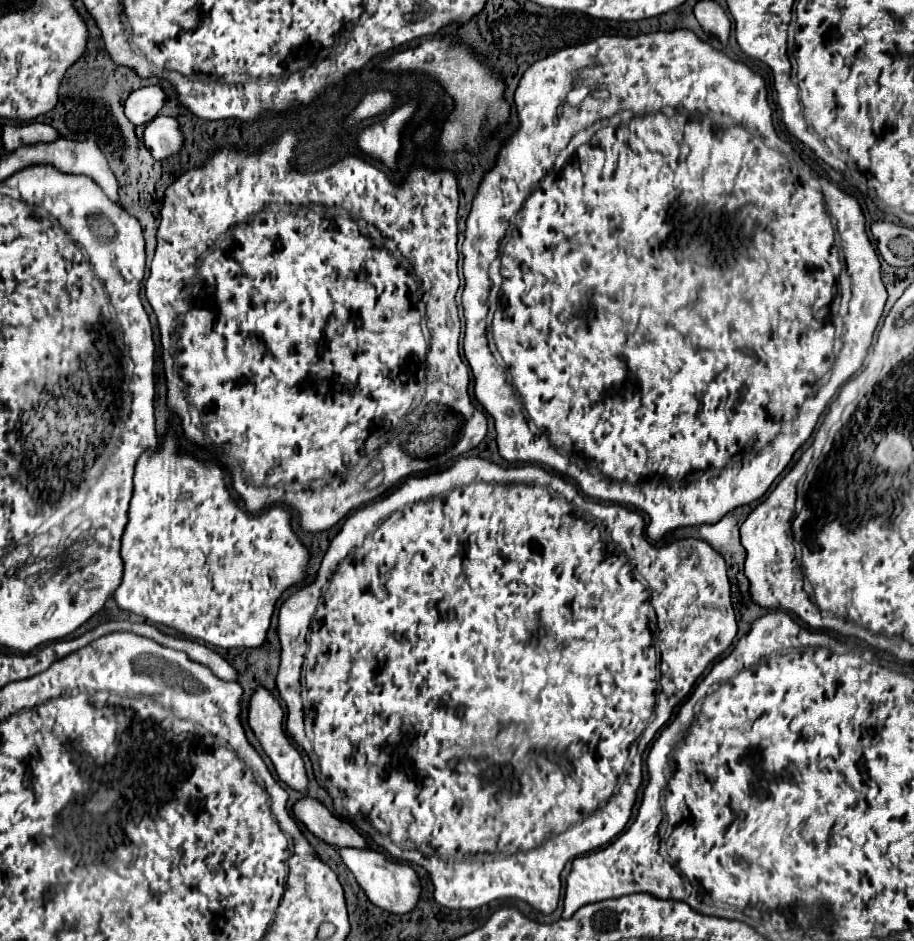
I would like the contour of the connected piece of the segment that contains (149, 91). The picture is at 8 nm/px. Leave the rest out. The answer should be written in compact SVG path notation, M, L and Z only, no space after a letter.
M161 86L139 88L139 90L131 92L131 96L127 98L127 106L125 106L127 118L135 126L147 124L157 116L157 112L163 108L165 100L167 100L167 94Z

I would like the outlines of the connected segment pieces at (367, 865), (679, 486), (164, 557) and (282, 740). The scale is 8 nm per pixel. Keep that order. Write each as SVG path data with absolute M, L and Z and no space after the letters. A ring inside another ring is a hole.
M339 848L339 854L341 854L345 866L353 872L357 884L365 890L367 898L375 906L379 906L391 914L407 914L415 908L419 894L421 894L421 882L419 882L417 872L409 864L387 860L381 852L375 852L375 850Z
M673 30L673 32L651 32L651 34L643 34L643 36L635 36L635 38L627 38L627 36L601 36L601 38L597 38L597 40L593 40L593 42L589 42L589 44L581 44L581 46L573 46L573 48L565 48L565 50L561 50L561 52L555 52L555 54L553 54L553 56L547 56L547 58L545 58L545 60L539 60L539 62L537 62L537 64L533 64L533 68L529 68L529 72L525 72L525 76L523 76L523 78L521 78L521 82L519 82L519 88L517 88L517 92L515 92L515 106L517 106L517 114L519 114L519 120L521 120L521 126L519 126L519 130L517 130L517 132L515 132L515 134L513 134L513 136L511 136L511 138L509 138L509 140L507 140L507 144L505 144L505 146L503 146L503 150L501 150L501 152L499 152L499 158L497 158L497 164L495 164L495 168L491 168L491 170L489 170L489 172L487 172L487 174L485 174L485 178L483 178L483 182L481 182L481 186L479 186L479 192L477 192L477 196L475 196L475 200L473 200L473 206L471 206L471 212L469 212L469 218L467 218L467 230L465 230L465 242L463 242L463 258L465 258L465 260L463 260L463 274L465 274L465 290L463 290L463 310L465 310L465 342L463 342L463 350L465 350L465 358L467 358L467 362L469 362L469 366L471 366L471 370L473 370L473 376L475 376L475 398L477 398L477 400L479 400L479 402L481 402L481 406L483 406L483 408L485 408L485 410L487 410L487 412L489 412L489 414L491 414L491 416L493 416L493 420L495 420L495 428L497 428L497 446L499 446L499 454L501 454L501 456L503 456L503 458L507 458L507 460L509 460L509 462L529 462L529 464L543 464L543 466L549 466L549 468L553 468L553 470L555 470L555 472L559 472L559 474L563 474L563 476L567 476L567 478L571 478L571 480L575 480L575 482L577 482L577 484L579 484L579 488L581 488L581 490L583 490L583 492L585 492L585 494L587 494L587 496L591 496L591 498L597 498L597 500L601 500L601 502L613 502L613 504L623 504L623 506L627 506L627 504L629 504L629 506L631 506L631 508L637 508L637 510L641 510L641 512L643 512L643 514L645 514L645 516L647 516L647 518L649 518L649 520L647 520L647 536L649 536L649 538L651 538L651 540L659 540L659 538L661 538L661 536L663 536L663 534L667 534L667 532L669 532L669 530L675 530L675 528L679 528L679 526L699 526L699 524L715 524L715 522L719 522L719 520L721 520L721 518L723 518L723 516L725 516L725 514L727 514L727 512L731 512L731 510L735 510L735 508L737 508L737 506L745 506L745 504L751 504L751 502L755 502L755 500L759 500L759 498L763 498L763 496L765 496L765 494L767 494L767 490L769 490L769 488L771 488L771 484L773 484L773 482L775 482L775 478L777 478L777 476L779 476L779 474L781 474L781 472L783 472L783 470L785 470L785 468L787 468L787 466L789 466L789 462L791 462L791 458L793 458L793 456L795 456L795 452L797 452L797 450L799 450L799 448L801 448L801 446L803 446L803 444L805 444L805 442L807 442L807 438L809 438L809 436L811 436L811 432L813 432L813 428L815 428L815 424L817 424L817 420L819 420L819 416L821 416L821 412L823 412L823 410L825 410L825 406L827 406L827 404L829 404L829 400L831 400L831 398L833 398L833 396L835 396L835 392L837 392L837 390L839 390L839 388L841 388L841 386L843 386L843 384L845 384L845 382L847 382L847 380L849 380L849 378L851 378L851 376L853 376L853 374L855 374L855 372L857 372L857 370L859 370L859 368L861 368L861 366L863 366L863 360L865 360L865 356L867 356L867 350L869 350L869 346L871 346L871 338L873 338L873 332L875 332L875 328L877 328L877 322L879 322L879 318L881 318L881 314L883 314L883 306L885 306L885 302L887 302L887 290L885 290L885 286L883 286L883 282L881 282L881 274L879 274L879 258L877 258L877 254L875 254L875 250L873 250L873 246L871 246L871 242L869 242L869 238L867 238L867 234L865 234L865 218L863 218L863 212L861 212L861 206L859 206L859 204L857 204L857 200L855 200L855 198L853 198L853 196L849 196L849 194L845 194L845 192L843 192L843 190L839 190L839 188L837 188L837 186L835 186L835 184L831 184L831 182L829 182L829 180L826 180L826 179L824 179L824 178L822 178L822 177L820 177L820 176L818 176L818 175L817 175L817 174L816 174L816 173L815 173L815 172L814 172L814 171L813 171L813 170L812 170L812 169L811 169L811 168L810 168L810 167L809 167L809 166L808 166L808 165L807 165L807 164L805 164L805 163L804 163L804 162L803 162L803 161L802 161L802 160L801 160L801 158L800 158L800 157L799 157L799 155L798 155L798 154L797 154L797 153L796 153L796 152L795 152L795 151L794 151L794 150L793 150L793 149L792 149L792 147L791 147L791 145L790 145L790 144L789 144L789 143L788 143L788 142L786 142L786 141L784 141L784 140L783 140L783 139L781 139L781 138L779 138L779 136L778 136L778 135L777 135L777 133L776 133L776 130L775 130L775 127L774 127L774 125L773 125L773 120L772 120L772 109L771 109L771 107L770 107L770 105L769 105L769 102L767 102L767 88L765 88L765 82L763 82L763 78L761 78L761 76L759 76L759 74L755 74L755 72L751 72L751 70L749 70L749 68L747 68L747 66L745 66L745 64L743 64L743 63L741 63L741 62L738 62L738 61L734 61L734 60L731 60L731 58L727 58L727 56L725 56L725 54L723 54L723 52L717 52L717 50L713 50L713 48L711 48L711 46L709 46L709 44L707 44L707 42L703 42L703 40L699 40L699 38L697 38L697 36L695 36L695 34L693 34L693 32L691 32L691 30ZM577 86L589 86L589 88L591 88L591 92L595 92L595 90L607 90L607 92L609 92L609 98L607 98L607 100L605 100L605 102L603 102L603 108L601 108L601 104L599 104L599 102L597 102L597 100L593 100L593 96L592 96L592 95L589 95L589 96L587 96L587 98L585 98L585 100L584 100L584 101L583 101L583 103L582 103L582 105L581 105L581 107L580 107L580 109L579 109L579 111L578 111L578 116L576 116L576 115L575 115L575 117L574 117L574 116L572 116L572 117L571 117L571 120L570 120L570 119L569 119L569 120L568 120L568 119L567 119L567 118L569 118L569 117L567 117L567 115L566 115L566 117L564 117L564 118L559 118L559 116L557 116L557 108L559 108L559 104L561 104L561 100L563 100L563 98L565 98L565 96L567 96L567 94L569 94L569 92L571 92L571 90L573 90L573 88L577 88ZM619 110L633 110L633 112L635 112L635 114L637 114L637 112L655 112L655 114L643 114L643 116L635 116L635 118L633 118L633 117L634 117L634 114L633 114L633 113L632 113L632 112L631 112L631 111L625 111L625 112L621 112L621 113L619 113L619 114L617 114L617 112L619 112ZM551 168L553 168L553 169L552 169L552 171L553 171L553 172L555 172L555 173L558 173L558 172L560 172L560 171L561 171L561 174L559 174L559 176L557 176L557 178L553 178L553 176L551 176L551 174L549 174L549 176L545 176L545 174L547 174L547 172L549 172L549 170L551 170ZM717 206L737 206L737 208L739 208L739 210L737 210L737 214L739 214L739 216L741 216L741 222L743 222L743 224L745 224L745 228L743 228L743 230L745 230L745 234L743 234L743 240L749 240L749 242L747 242L747 246L745 246L745 242L743 242L743 248L747 248L747 252L745 252L745 256L741 256L741 240L739 240L739 238L733 238L733 236L737 236L737 234L735 234L735 228L717 228L717 216L721 216L721 208L717 208ZM825 206L827 206L827 208L829 208L829 214L831 214L831 216L833 216L833 218L835 218L835 226L837 226L837 231L836 231L836 232L835 232L835 240L833 240L833 224L831 224L831 220L829 220L829 216L827 216L827 212L825 212L825 208L826 208L826 207L825 207ZM515 214L517 214L517 219L516 219L516 221L517 221L517 223L518 223L518 226L517 226L517 230L518 230L518 233L519 233L519 235L520 235L520 238L519 238L519 239L516 239L516 240L507 240L507 242L505 242L505 244L503 244L503 248L501 248L501 262L500 262L500 259L499 259L499 258L497 258L497 256L499 256L499 242L501 242L501 240L503 240L503 236L505 236L505 232L507 232L507 226L509 226L509 220L511 220L511 218L513 218L513 216L515 216ZM835 241L836 241L836 244L837 244L837 246L838 246L838 247L839 247L839 249L840 249L840 250L841 250L841 251L842 251L842 248L843 248L843 252L842 252L842 254L845 254L845 256L844 256L844 255L843 255L843 257L844 257L844 259L845 259L845 260L844 260L844 266L845 266L845 267L846 267L846 268L845 268L845 270L846 270L846 272L847 272L847 273L848 273L848 275L849 275L849 276L850 276L850 278L851 278L851 299L849 299L849 300L829 300L829 292L833 292L833 288L829 288L829 284L833 284L833 280L839 280L839 272L841 272L841 262L839 262L839 254L837 254L837 246L835 246ZM735 256L741 256L741 264L737 264L737 260L735 260ZM493 350L497 350L497 357L501 357L501 364L499 364L499 363L498 363L498 362L495 362L495 356L496 356L496 355L495 355L495 354L494 354L494 353L493 353ZM777 388L785 388L785 390L783 390L783 396L787 396L787 400L781 400L781 398L779 398L779 402L777 402L777 400L775 400L775 394L777 394ZM529 421L533 421L533 424L534 424L534 431L536 431L536 432L534 432L534 431L533 431L533 427L529 427L529 424L527 424L527 422L528 422L528 423L529 423Z
M167 428L161 444L141 454L133 484L129 524L121 540L123 578L113 592L117 606L225 650L261 648L267 642L267 630L277 600L287 588L307 578L311 552L293 532L291 512L275 506L259 512L259 516L247 514L231 498L223 470L213 462L201 462L181 450L171 428Z
M259 688L251 702L249 702L249 726L253 728L261 748L265 750L265 754L271 758L275 770L277 770L277 776L281 782L285 782L289 788L301 792L301 794L307 794L307 788L309 788L309 780L307 780L307 772L305 772L305 764L303 764L303 758L299 754L299 750L291 744L291 740L287 738L287 734L283 732L283 710L279 706L279 702L265 690L265 688Z

